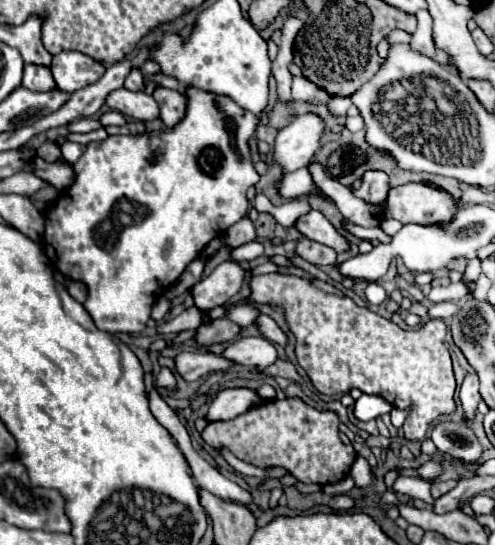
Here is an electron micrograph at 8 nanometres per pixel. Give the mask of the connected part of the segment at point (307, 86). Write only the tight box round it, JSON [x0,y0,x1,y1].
[291,76,329,102]

